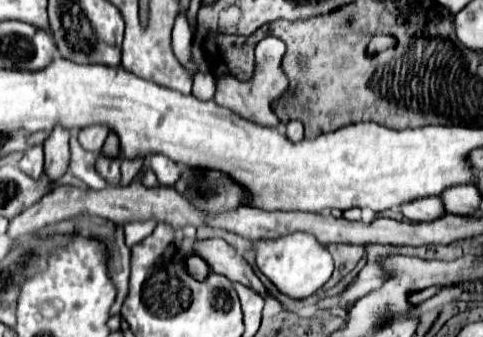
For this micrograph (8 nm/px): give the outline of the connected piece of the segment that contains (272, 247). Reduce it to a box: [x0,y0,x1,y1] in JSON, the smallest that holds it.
[254,233,334,299]

